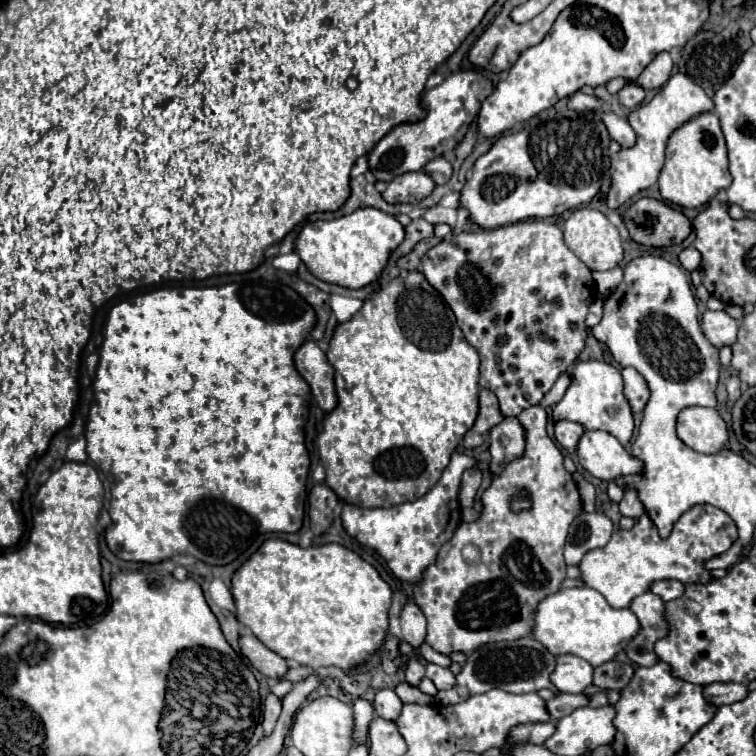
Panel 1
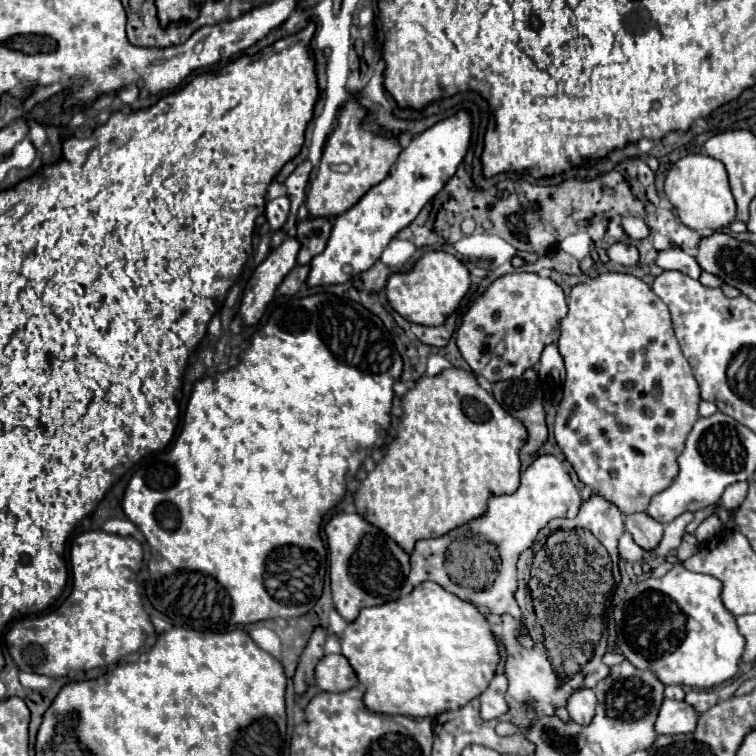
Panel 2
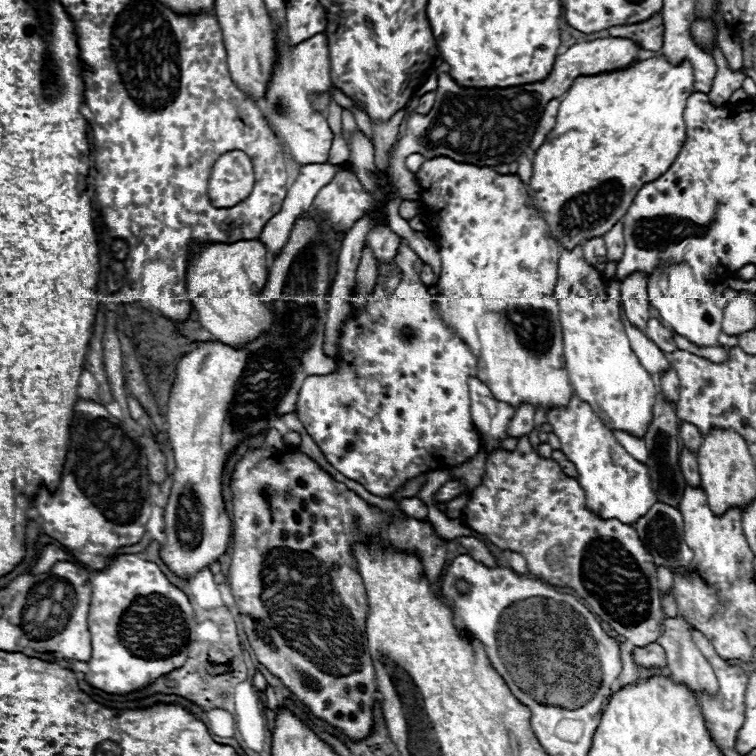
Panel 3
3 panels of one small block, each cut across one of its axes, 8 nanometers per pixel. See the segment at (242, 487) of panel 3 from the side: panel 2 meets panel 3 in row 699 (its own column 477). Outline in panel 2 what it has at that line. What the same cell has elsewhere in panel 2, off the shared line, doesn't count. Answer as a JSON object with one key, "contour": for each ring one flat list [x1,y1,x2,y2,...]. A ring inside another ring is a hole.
{"contour":[[534,272,504,274,498,280,494,280,480,298,472,302,472,308,464,314,460,328,456,332,456,344,460,348,462,358,474,370,474,374,484,376,488,382,518,378,528,368,534,368,540,362,542,350,548,344,554,344,558,340,560,334,558,320,566,316,566,310,568,308,566,308,564,290,552,278,542,278]]}

